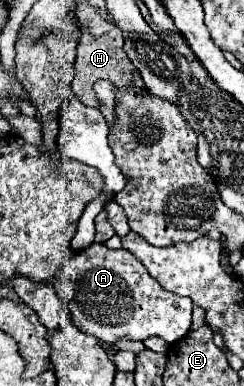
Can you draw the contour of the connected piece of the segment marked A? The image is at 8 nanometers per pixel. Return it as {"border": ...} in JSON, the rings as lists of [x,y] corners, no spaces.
{"border":[[[92,243],[88,249],[78,251],[60,269],[54,289],[70,309],[74,323],[108,345],[116,345],[118,341],[144,341],[154,335],[172,345],[188,333],[192,323],[192,299],[166,291],[122,247],[108,249],[104,243]]]}

